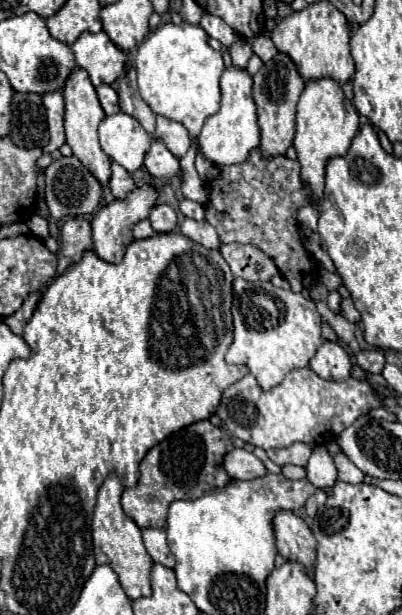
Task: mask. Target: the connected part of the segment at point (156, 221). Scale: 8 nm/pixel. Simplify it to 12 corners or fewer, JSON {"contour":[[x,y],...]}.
{"contour":[[156,205],[150,223],[156,233],[176,229],[176,211]]}

